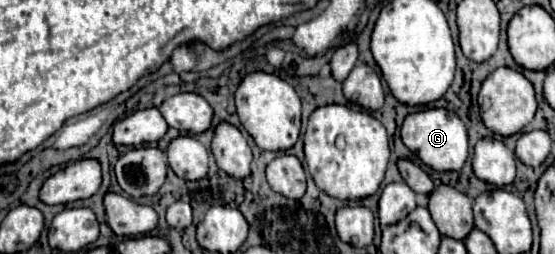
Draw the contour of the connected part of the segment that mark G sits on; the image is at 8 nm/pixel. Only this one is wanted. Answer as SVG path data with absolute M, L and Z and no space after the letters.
M425 109L407 115L401 129L403 143L407 149L417 155L427 167L443 173L443 171L459 171L467 159L467 129L463 121L447 109Z

